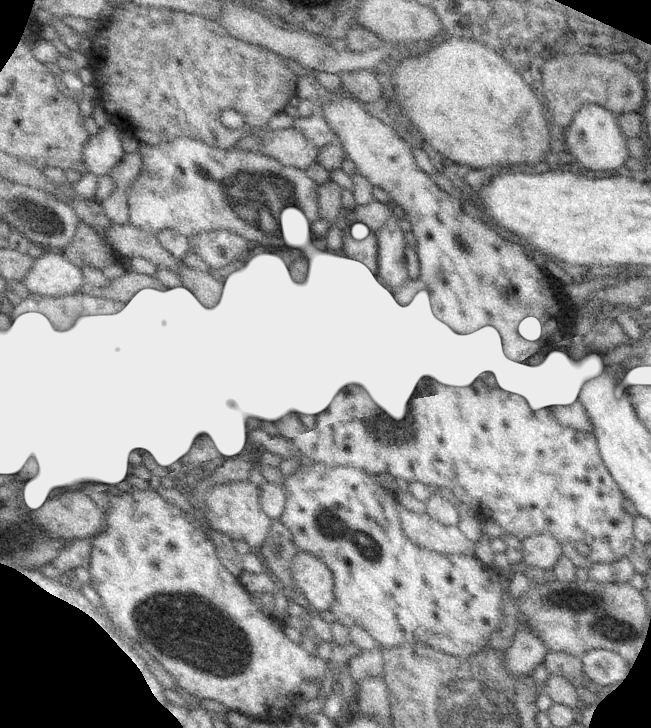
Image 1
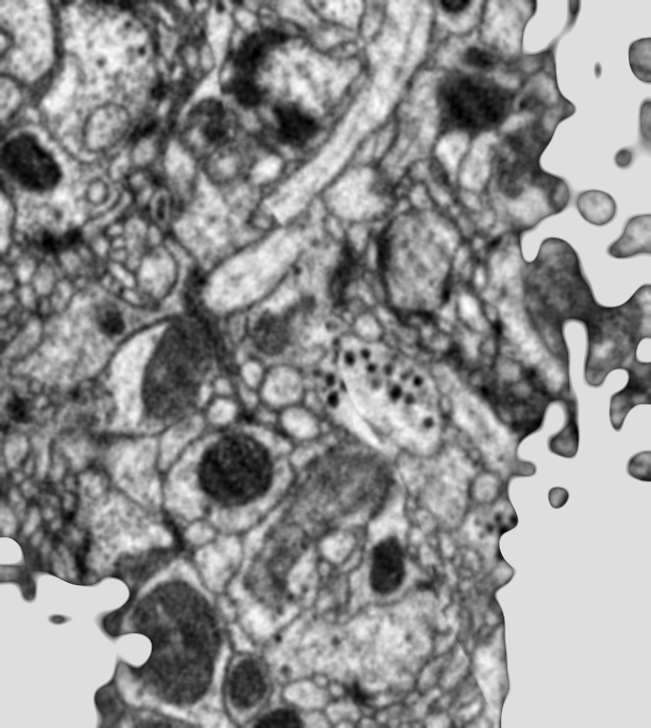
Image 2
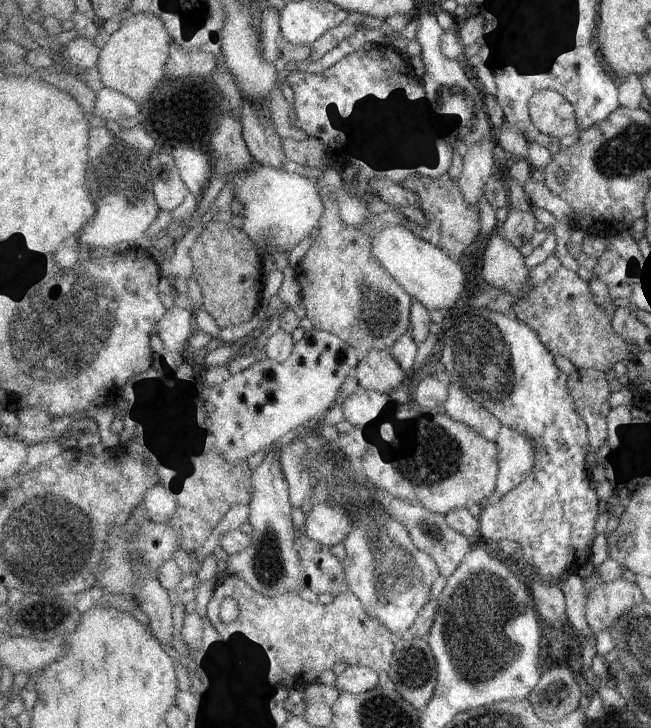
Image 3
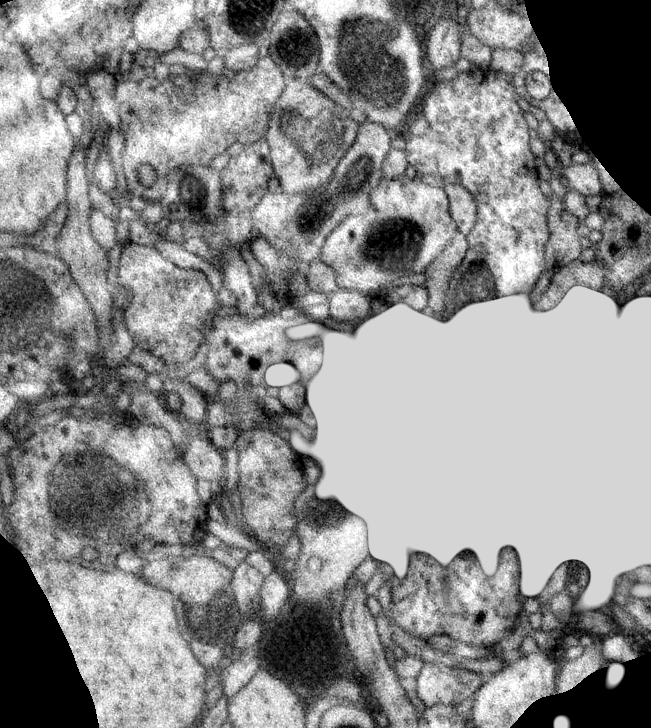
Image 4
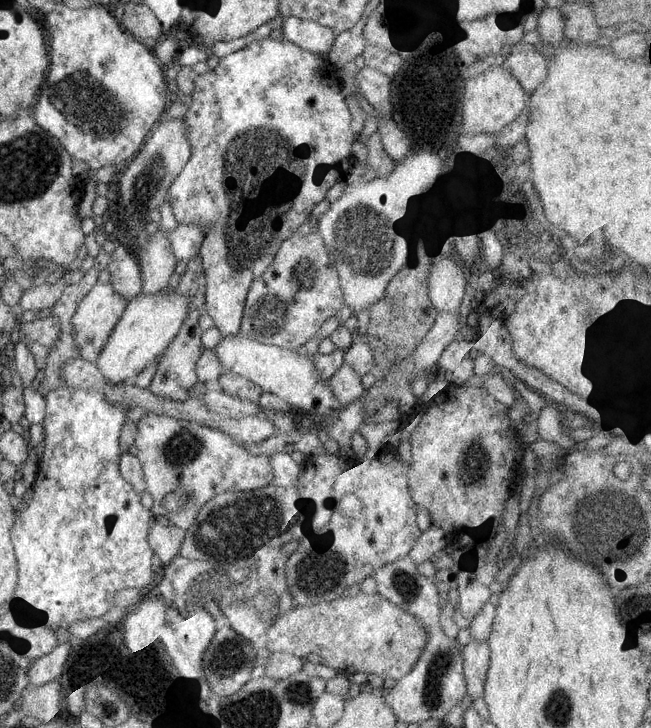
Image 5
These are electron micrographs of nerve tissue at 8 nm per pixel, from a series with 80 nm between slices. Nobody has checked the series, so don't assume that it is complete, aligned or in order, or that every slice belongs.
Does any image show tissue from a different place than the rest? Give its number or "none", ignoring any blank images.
1

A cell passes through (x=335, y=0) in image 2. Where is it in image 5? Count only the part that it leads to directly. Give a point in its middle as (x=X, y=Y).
(x=316, y=38)

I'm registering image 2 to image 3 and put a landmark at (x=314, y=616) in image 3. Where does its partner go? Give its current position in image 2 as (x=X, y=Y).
(x=342, y=631)

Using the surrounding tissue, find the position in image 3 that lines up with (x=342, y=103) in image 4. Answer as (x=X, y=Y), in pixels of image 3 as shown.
(x=439, y=599)

